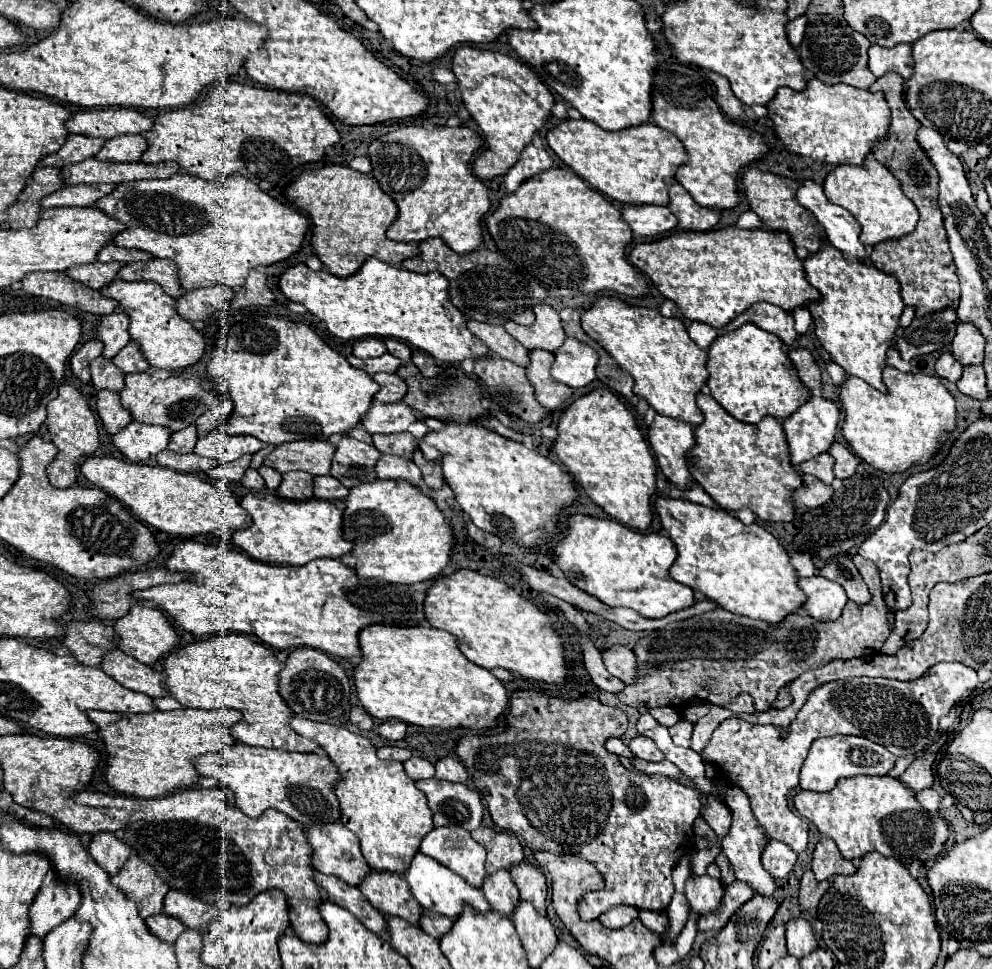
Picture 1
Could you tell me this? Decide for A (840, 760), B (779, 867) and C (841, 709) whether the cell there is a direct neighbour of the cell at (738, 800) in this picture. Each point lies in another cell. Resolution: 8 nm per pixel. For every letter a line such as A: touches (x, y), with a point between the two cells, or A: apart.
A: apart
B: touches (763, 865)
C: touches (749, 801)

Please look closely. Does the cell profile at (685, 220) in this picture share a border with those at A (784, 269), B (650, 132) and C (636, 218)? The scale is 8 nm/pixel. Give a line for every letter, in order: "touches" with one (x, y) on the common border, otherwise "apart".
A: touches (695, 230)
B: touches (668, 192)
C: touches (674, 215)

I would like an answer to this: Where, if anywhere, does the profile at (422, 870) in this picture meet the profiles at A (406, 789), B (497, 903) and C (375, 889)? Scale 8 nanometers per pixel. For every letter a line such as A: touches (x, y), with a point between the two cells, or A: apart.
A: touches (410, 862)
B: touches (486, 898)
C: touches (410, 888)

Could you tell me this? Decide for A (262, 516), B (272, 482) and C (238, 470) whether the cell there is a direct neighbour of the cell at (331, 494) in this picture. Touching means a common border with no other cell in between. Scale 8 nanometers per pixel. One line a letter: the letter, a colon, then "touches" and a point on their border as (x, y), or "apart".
A: touches (327, 500)
B: apart
C: apart

